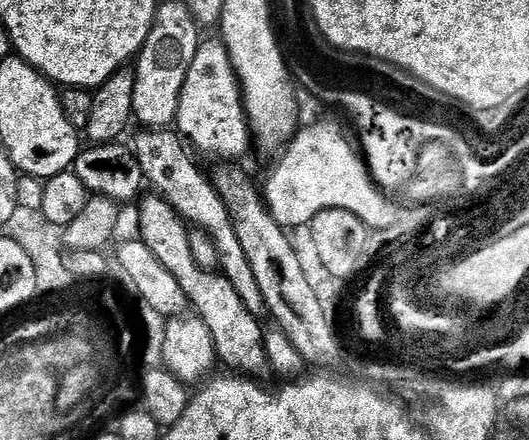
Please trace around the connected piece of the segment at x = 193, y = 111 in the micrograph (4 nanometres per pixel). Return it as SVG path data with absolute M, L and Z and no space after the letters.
M218 38L200 42L197 57L189 65L175 118L177 131L194 150L212 155L215 161L239 161L253 147L251 125L243 108L243 90L231 64L227 46Z

